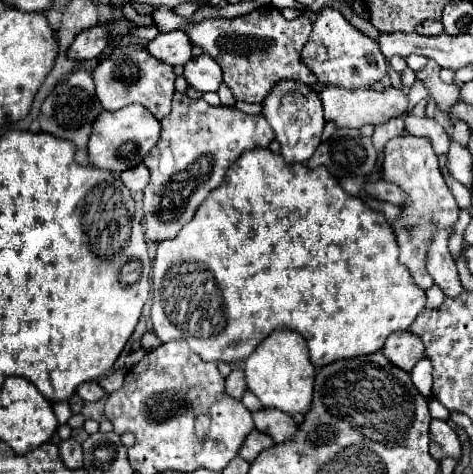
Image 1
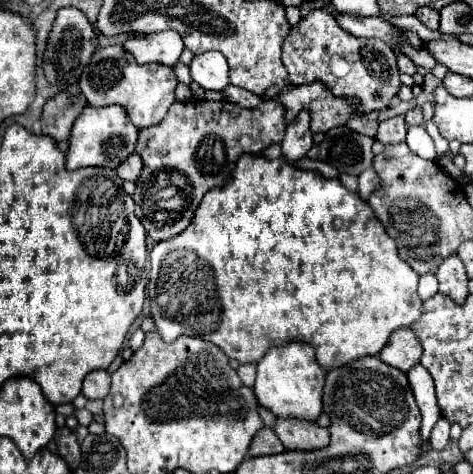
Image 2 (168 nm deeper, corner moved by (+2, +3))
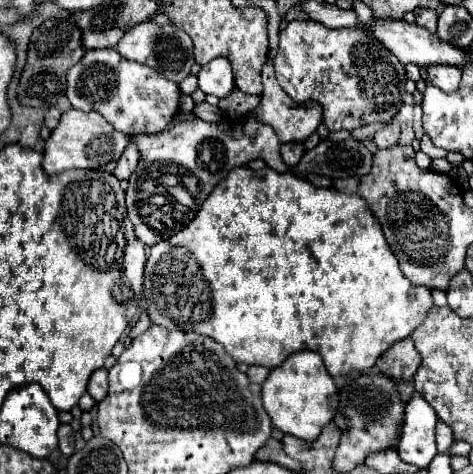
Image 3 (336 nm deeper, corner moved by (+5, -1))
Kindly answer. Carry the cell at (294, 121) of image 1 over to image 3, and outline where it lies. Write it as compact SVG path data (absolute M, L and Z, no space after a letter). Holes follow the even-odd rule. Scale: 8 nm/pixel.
M292 142L292 144L282 144L280 148L280 154L282 154L282 160L284 164L288 166L296 166L304 154L304 146L300 142Z

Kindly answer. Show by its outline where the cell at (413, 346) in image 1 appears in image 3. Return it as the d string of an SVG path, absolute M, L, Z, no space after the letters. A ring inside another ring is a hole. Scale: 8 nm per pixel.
M410 338L396 342L376 362L376 370L396 382L412 380L418 366L420 366L420 354L416 352L414 342Z

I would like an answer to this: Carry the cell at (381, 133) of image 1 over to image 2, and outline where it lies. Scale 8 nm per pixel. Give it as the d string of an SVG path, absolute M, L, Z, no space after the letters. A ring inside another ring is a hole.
M393 116L389 120L379 122L379 130L377 130L375 140L383 142L383 144L397 144L397 142L405 140L405 130L407 130L405 118L403 116Z

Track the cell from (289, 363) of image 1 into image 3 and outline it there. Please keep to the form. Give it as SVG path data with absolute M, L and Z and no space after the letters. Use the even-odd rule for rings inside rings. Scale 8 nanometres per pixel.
M310 350L288 356L288 360L282 366L274 368L262 384L262 402L272 418L272 424L284 434L292 434L306 442L314 442L320 436L322 428L334 418L338 408L338 404L334 404L336 398L338 386L334 378L324 368L322 356Z

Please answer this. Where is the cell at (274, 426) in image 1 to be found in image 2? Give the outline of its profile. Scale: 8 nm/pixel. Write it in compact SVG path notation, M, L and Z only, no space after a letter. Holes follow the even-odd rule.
M277 418L273 432L279 436L287 450L315 450L329 444L327 428L319 428L307 420Z

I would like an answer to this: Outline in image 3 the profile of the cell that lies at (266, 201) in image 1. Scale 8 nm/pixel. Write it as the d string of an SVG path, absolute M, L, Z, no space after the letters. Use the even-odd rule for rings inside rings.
M234 168L212 190L208 200L204 200L200 212L196 214L196 218L184 230L180 230L176 236L168 238L164 242L158 242L150 248L150 256L148 256L146 270L144 270L144 298L146 298L146 306L148 306L148 316L154 324L164 326L164 328L178 328L184 332L198 332L198 334L210 336L216 342L220 342L236 362L276 368L292 352L312 350L312 352L320 352L328 372L334 378L346 376L352 370L366 372L366 370L374 368L376 358L386 348L396 344L398 340L408 338L426 320L428 312L434 306L432 292L426 286L414 286L400 272L398 260L384 240L380 222L376 220L376 216L372 216L372 210L368 208L368 204L362 196L344 194L344 192L330 190L330 188L318 188L298 176L280 174L272 168L264 168L258 172L248 170L248 168Z

